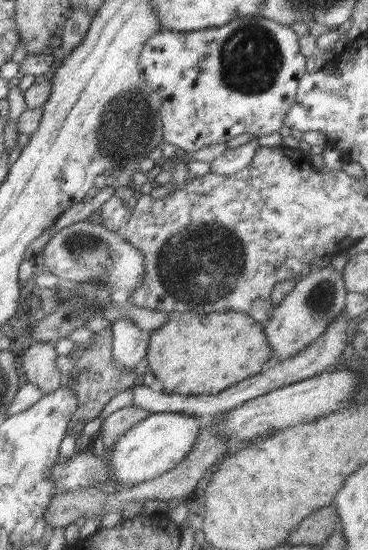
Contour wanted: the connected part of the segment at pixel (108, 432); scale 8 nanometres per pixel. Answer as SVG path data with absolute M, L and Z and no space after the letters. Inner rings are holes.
M135 404L111 412L103 421L101 438L94 440L93 444L102 455L110 453L112 445L120 437L123 437L126 431L129 431L136 423L143 421L150 414L150 411L141 409Z

